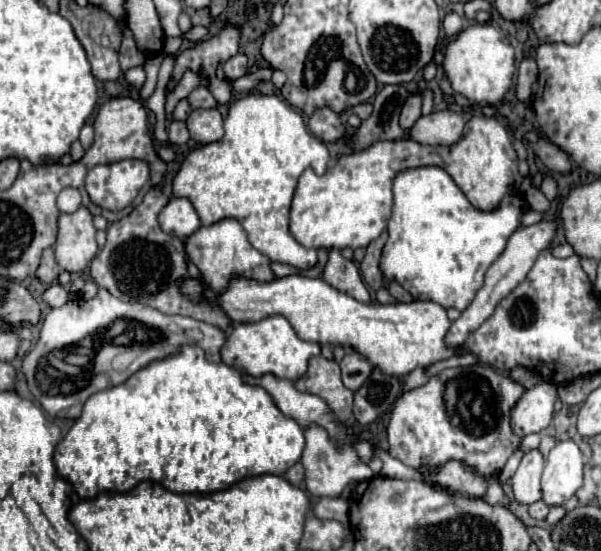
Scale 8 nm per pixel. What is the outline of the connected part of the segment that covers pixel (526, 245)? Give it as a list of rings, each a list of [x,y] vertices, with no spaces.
[[[537,222],[533,226],[525,226],[525,228],[517,230],[515,234],[511,234],[507,246],[505,246],[505,252],[489,266],[489,270],[485,274],[483,288],[477,292],[471,306],[467,310],[463,310],[463,314],[451,324],[451,330],[447,334],[447,344],[449,346],[459,346],[459,348],[465,346],[467,336],[473,330],[477,330],[495,312],[495,306],[507,294],[511,294],[511,290],[515,290],[515,286],[519,286],[519,282],[523,282],[523,278],[527,278],[531,266],[535,264],[537,254],[549,246],[549,242],[553,240],[553,234],[555,234],[555,222]]]

